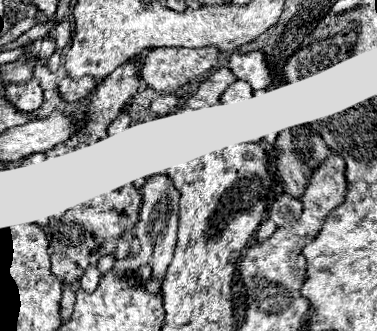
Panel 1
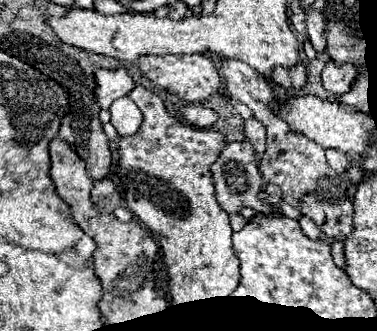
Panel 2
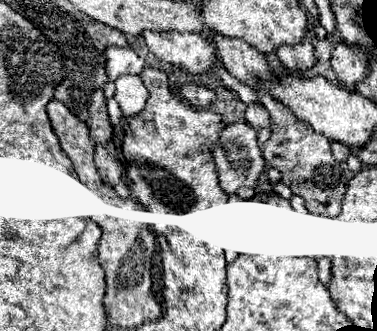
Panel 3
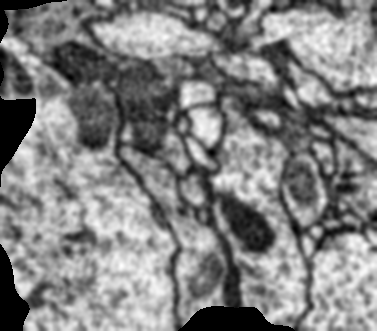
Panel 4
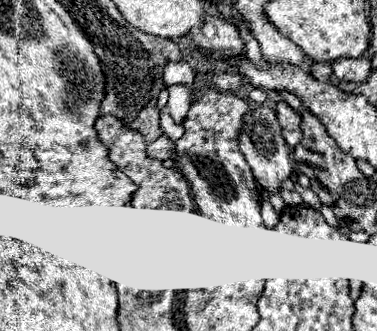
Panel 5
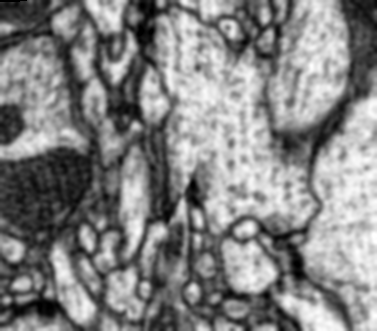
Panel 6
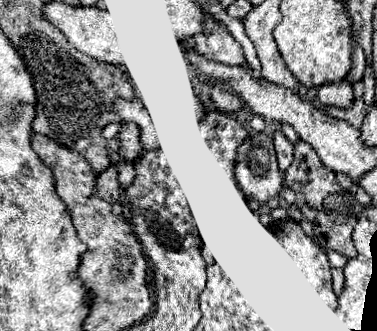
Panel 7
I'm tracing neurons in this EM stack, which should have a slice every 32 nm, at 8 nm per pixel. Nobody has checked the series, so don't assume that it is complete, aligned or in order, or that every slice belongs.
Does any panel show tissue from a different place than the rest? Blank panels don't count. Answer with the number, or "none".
6

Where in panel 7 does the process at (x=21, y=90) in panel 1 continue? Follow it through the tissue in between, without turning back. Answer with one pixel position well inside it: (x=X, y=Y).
(x=376, y=131)

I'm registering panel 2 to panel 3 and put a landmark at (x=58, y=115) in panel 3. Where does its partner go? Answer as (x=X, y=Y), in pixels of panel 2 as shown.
(x=61, y=152)

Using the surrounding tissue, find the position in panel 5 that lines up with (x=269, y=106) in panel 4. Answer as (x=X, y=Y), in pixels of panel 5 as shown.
(x=232, y=71)

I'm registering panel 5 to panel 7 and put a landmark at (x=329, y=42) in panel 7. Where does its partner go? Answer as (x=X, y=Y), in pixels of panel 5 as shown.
(x=346, y=23)

